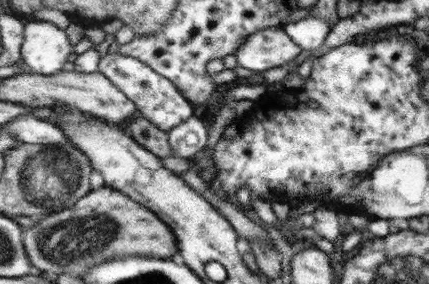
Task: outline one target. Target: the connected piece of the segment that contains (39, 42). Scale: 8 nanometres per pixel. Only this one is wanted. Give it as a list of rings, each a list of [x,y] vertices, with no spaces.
[[[49,21],[26,24],[23,58],[35,73],[54,75],[64,70],[76,50],[65,29]]]

